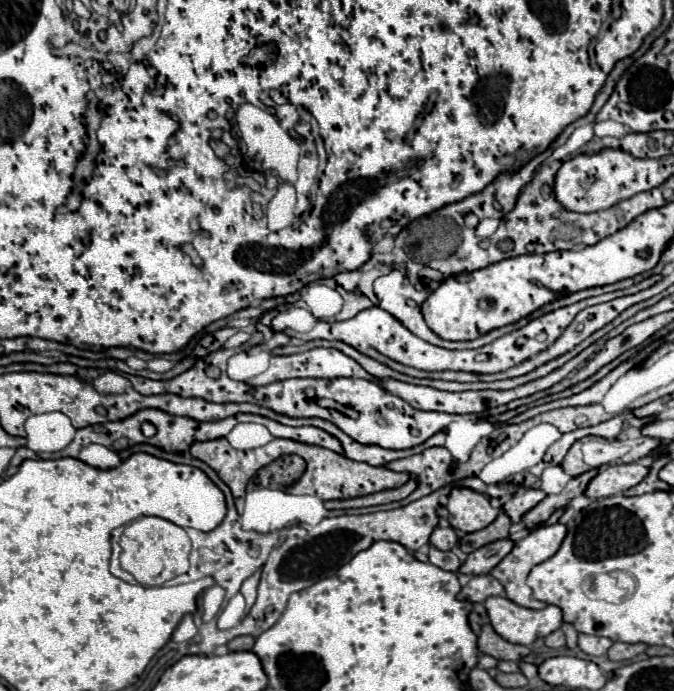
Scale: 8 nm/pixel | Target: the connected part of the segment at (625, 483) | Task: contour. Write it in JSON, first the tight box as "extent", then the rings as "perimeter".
{"extent":[588,462,650,498],"perimeter":[[[640,462],[618,464],[618,466],[602,466],[600,474],[588,484],[588,498],[608,498],[624,492],[636,484],[640,484],[648,476],[650,468]]]}

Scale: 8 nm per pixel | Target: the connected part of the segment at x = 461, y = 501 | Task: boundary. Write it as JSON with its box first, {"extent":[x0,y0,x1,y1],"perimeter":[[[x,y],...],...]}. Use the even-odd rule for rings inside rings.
{"extent":[446,488,500,534],"perimeter":[[[454,488],[450,492],[450,500],[446,508],[450,510],[448,516],[450,526],[462,534],[470,534],[486,528],[488,524],[492,524],[492,520],[496,520],[500,512],[490,504],[488,496],[466,488]]]}

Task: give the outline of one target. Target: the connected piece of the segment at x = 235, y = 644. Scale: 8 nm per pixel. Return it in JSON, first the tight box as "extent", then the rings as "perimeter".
{"extent":[228,636,256,650],"perimeter":[[[238,636],[238,638],[228,642],[228,648],[230,650],[252,650],[254,642],[256,642],[254,636]]]}

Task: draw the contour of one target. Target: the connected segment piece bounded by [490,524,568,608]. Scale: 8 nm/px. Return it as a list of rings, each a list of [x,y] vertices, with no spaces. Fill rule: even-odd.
[[[554,524],[554,526],[540,526],[540,528],[536,528],[536,530],[530,532],[526,538],[522,538],[520,542],[516,542],[514,550],[490,572],[490,574],[504,586],[506,596],[508,596],[512,602],[516,602],[516,604],[520,604],[520,606],[524,606],[524,608],[544,608],[544,606],[546,606],[546,602],[540,602],[540,600],[532,598],[532,590],[526,586],[526,576],[530,574],[530,570],[532,570],[536,564],[548,560],[550,556],[554,556],[554,554],[558,552],[562,540],[566,538],[566,532],[568,532],[568,528],[566,528],[564,524]]]

